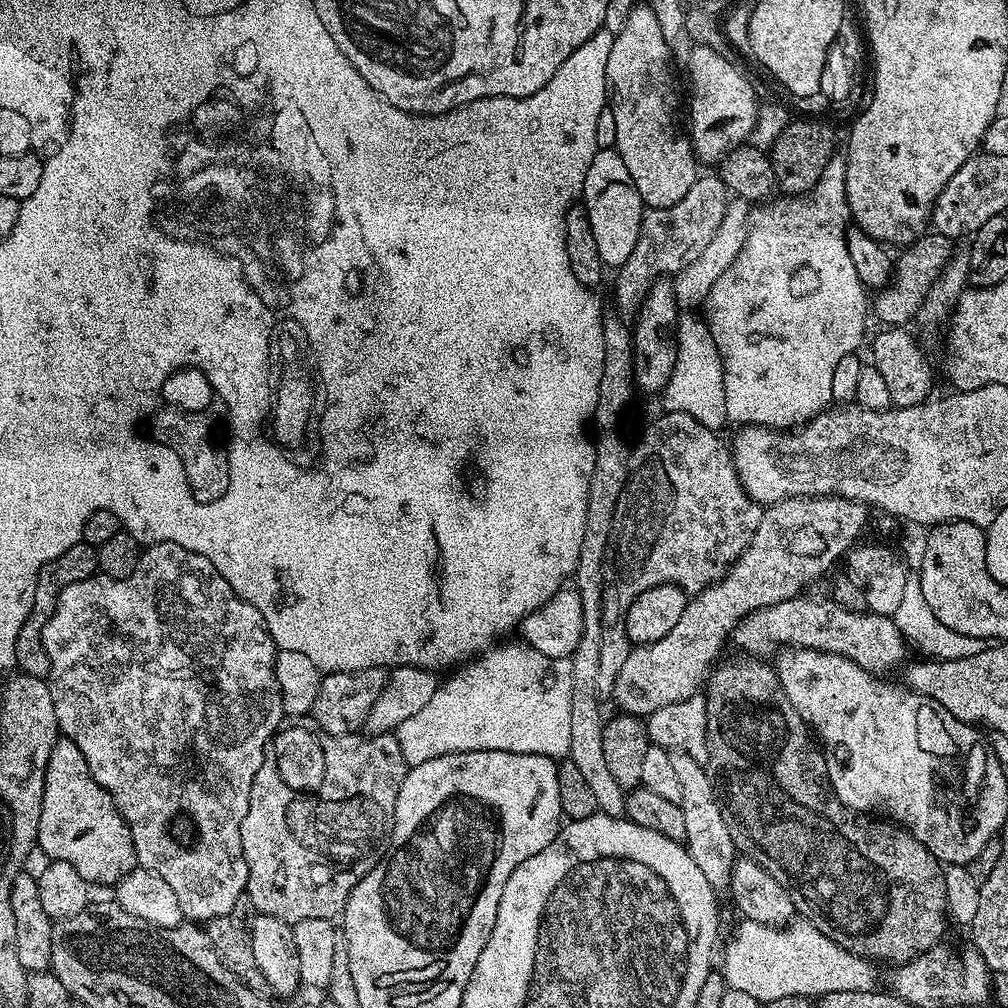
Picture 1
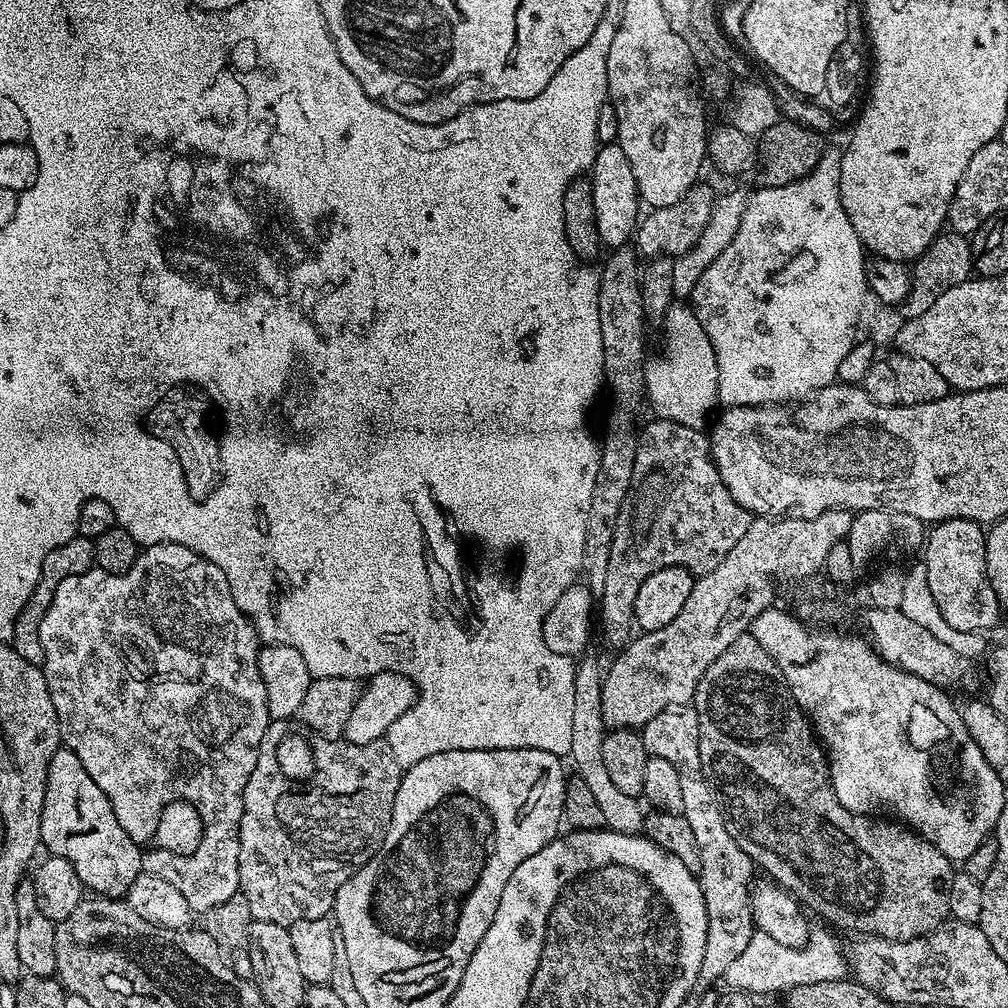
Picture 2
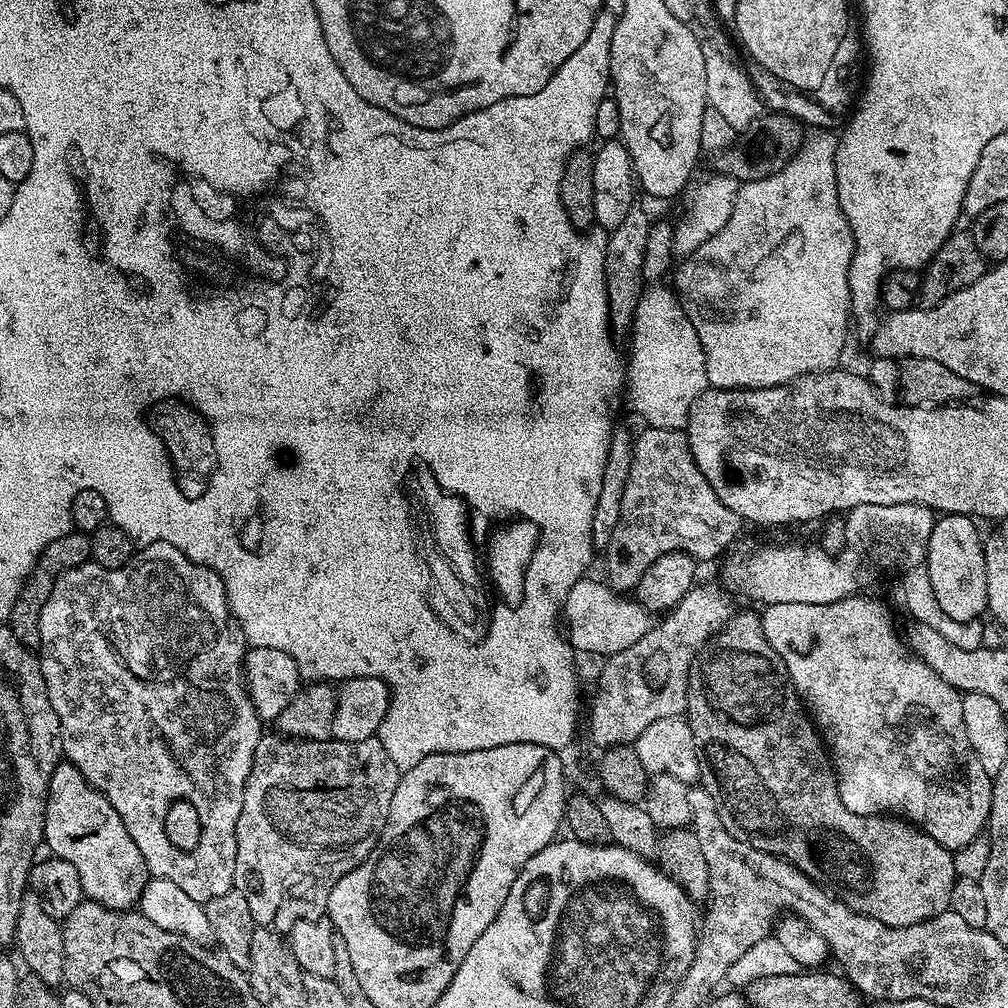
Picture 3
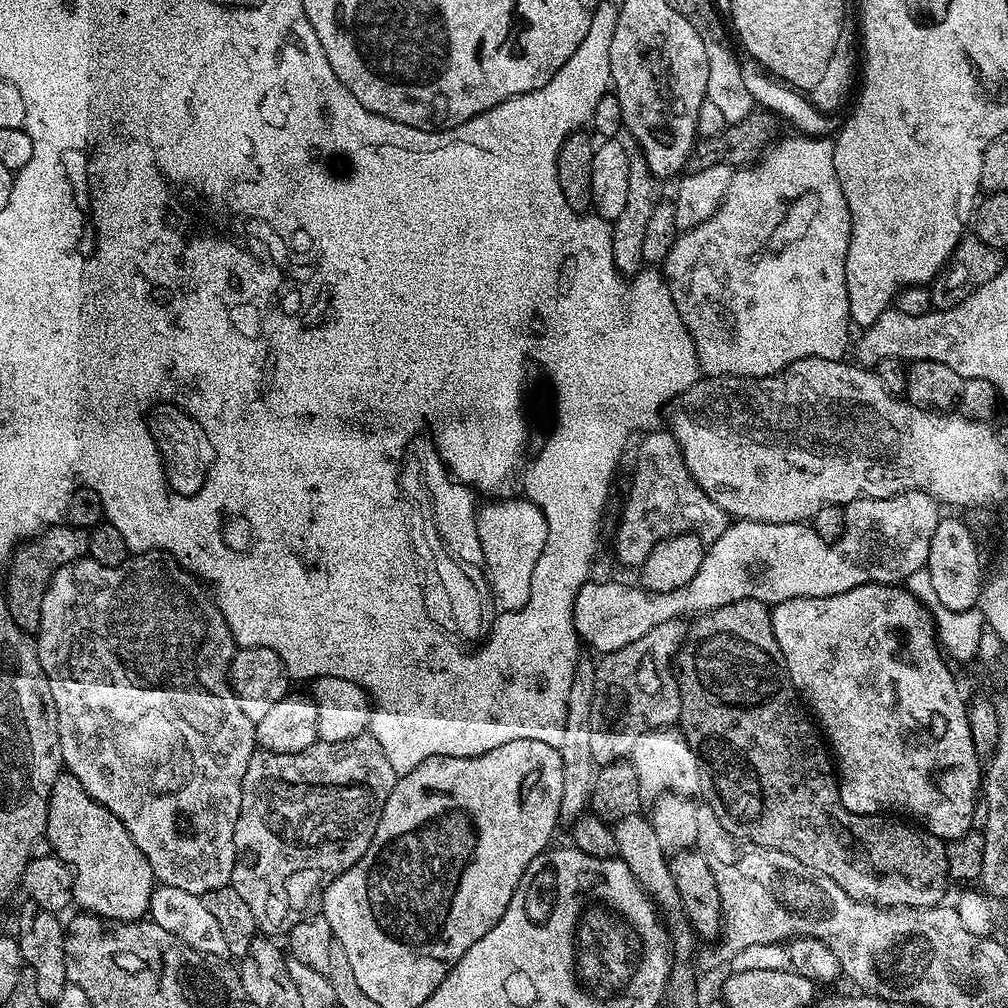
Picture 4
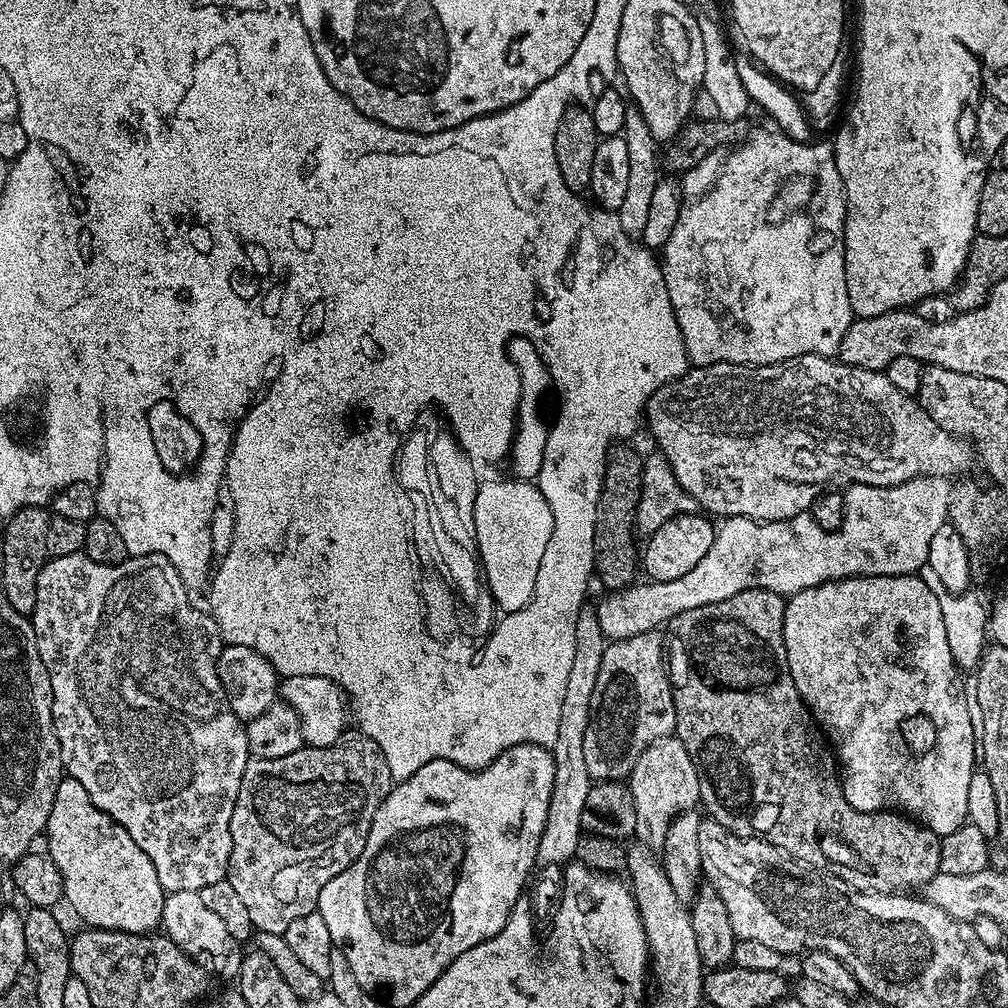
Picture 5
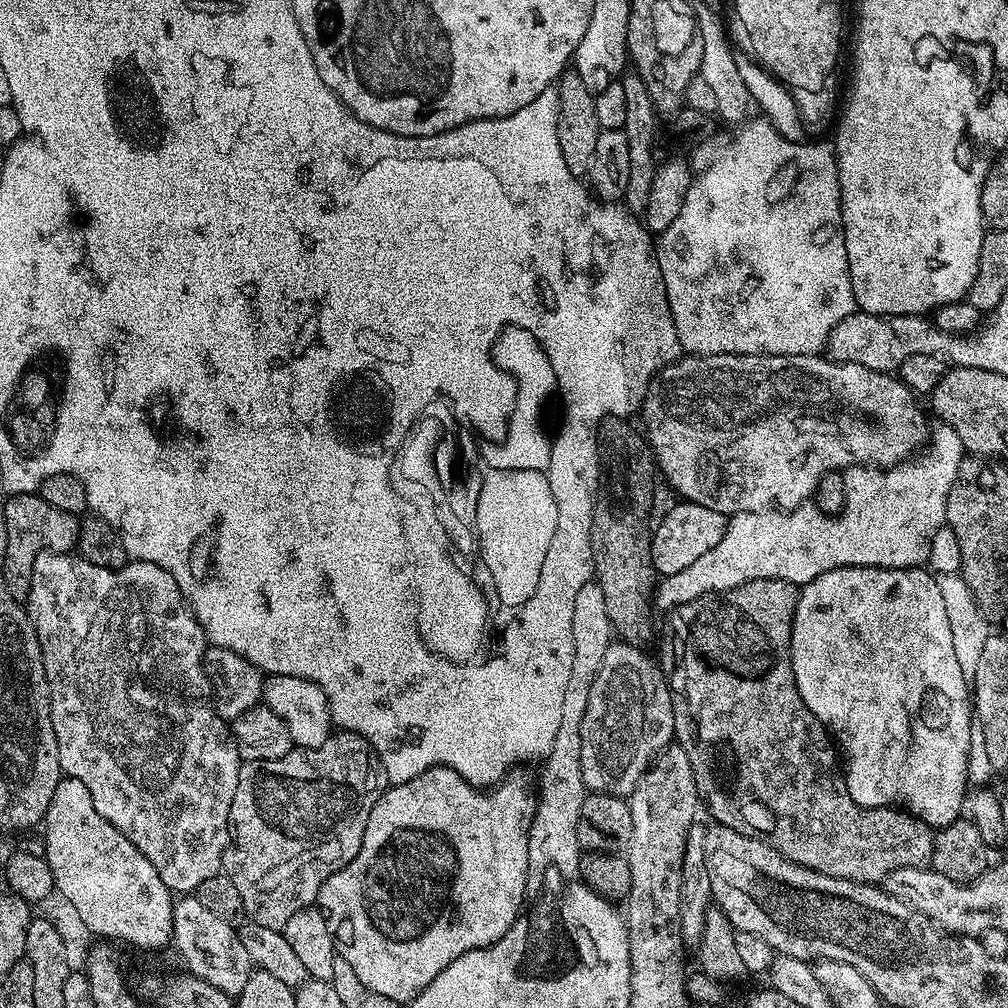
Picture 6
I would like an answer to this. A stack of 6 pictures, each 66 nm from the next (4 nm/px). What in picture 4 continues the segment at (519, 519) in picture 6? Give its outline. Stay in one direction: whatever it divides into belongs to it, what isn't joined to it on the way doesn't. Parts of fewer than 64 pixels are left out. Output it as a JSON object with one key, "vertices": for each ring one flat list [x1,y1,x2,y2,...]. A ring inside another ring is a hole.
{"vertices":[[496,504,496,508,488,508,488,512,480,516,480,540,484,540,484,552,488,552,488,572,492,572,492,584,496,584,500,604,504,604,504,608,524,604,536,552,540,552,540,544,544,544,544,520,540,520,540,512,528,508,528,504]]}

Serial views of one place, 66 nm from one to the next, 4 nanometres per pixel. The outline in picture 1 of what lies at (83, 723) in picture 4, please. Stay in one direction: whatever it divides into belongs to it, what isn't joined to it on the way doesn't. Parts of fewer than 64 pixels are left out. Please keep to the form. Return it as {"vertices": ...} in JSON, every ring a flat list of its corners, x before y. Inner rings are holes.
{"vertices":[[154,544,141,551,134,574,125,580,97,574,66,586,50,622,46,622,44,645,46,654,50,654,50,670,46,679,54,698,58,726,61,733,72,740,78,750,82,750,92,782,110,794,128,824,136,847,137,865,166,878,166,883,170,885,170,890,174,890,178,904,182,906,182,914,189,921,207,922,222,914,230,914,248,886,248,867,242,850,242,818,246,818,246,810,250,806,250,790,254,786,258,766,262,766,264,748,286,716,276,677,278,649,260,611,243,600,232,589,230,582,226,582,224,572,202,558,202,554,194,554,177,544]]}

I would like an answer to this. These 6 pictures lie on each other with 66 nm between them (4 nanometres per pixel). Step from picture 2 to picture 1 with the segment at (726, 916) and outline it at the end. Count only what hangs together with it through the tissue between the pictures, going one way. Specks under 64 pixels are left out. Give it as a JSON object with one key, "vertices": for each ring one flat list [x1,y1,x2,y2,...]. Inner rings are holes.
{"vertices":[[669,751,671,765,674,766,675,776,682,786,682,800,679,804,683,816,686,818,686,838,683,843,688,849,690,858,706,874,706,882,717,890,727,889,732,883,732,865,738,856,738,849,730,838,730,830,726,830,724,809,716,794,712,779,708,776,708,769,703,764,694,762,690,754]]}

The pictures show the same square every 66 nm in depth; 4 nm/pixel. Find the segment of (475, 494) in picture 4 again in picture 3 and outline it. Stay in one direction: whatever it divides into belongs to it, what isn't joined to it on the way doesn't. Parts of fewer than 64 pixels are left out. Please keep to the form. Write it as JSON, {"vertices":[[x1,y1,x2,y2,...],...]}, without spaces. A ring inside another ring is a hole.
{"vertices":[[411,456,408,464,422,466,432,476,432,484,440,488,440,493,447,500,452,500,460,504,460,513,464,515,464,536,468,536,468,552,472,552,472,568,476,568,476,584,480,584,480,596,484,596,484,640,487,636,492,636,492,624,496,624,496,612,520,612,520,604,528,600,528,572,532,572,532,560,536,560,536,552,540,552,540,544,544,544,544,527,537,520,532,520,525,512,508,512,508,516,484,516,484,512,476,512,472,508,472,499,462,495,460,492,452,492,452,488,447,488,441,481,440,476,436,476,437,468,432,468,424,456],[516,524,528,524,532,532,536,532,536,540,532,540,532,556,528,556,528,564,524,564,524,584,520,584,520,596,516,600,508,600,504,592,500,592,500,584,496,584,496,576,492,576,492,544,496,544,496,536,500,532,508,532,508,528,516,528]]}

